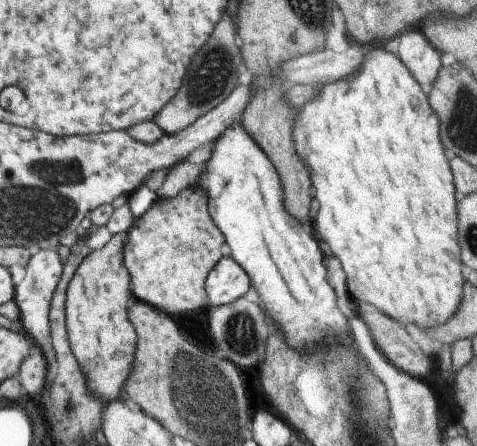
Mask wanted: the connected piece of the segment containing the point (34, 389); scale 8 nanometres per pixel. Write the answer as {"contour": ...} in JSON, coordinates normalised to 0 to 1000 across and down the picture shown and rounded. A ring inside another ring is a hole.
{"contour":[[[67,774],[67,794],[46,814],[40,852],[50,881],[63,890],[86,886],[101,861],[101,830],[94,800],[82,778]]]}

